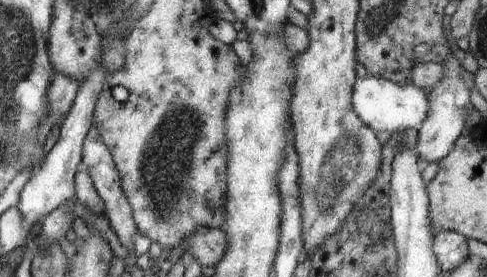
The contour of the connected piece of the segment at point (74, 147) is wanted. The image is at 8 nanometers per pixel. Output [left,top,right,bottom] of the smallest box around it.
[17,62,107,232]

